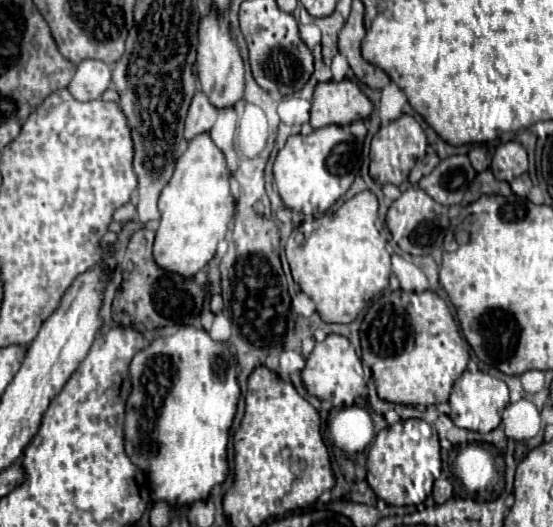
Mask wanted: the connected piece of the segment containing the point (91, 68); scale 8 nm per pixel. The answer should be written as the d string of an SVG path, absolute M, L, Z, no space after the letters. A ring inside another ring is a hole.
M84 60L78 64L74 78L68 84L68 92L76 100L96 100L110 86L110 66L100 60Z

